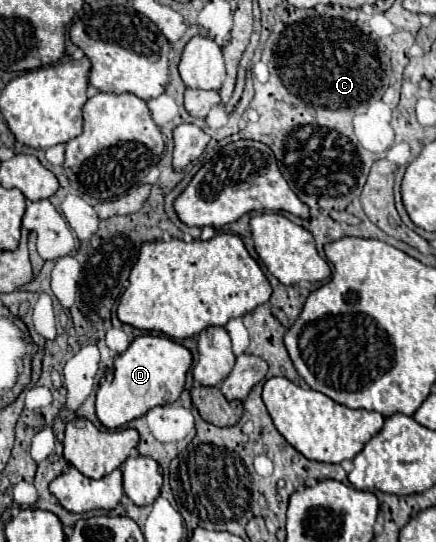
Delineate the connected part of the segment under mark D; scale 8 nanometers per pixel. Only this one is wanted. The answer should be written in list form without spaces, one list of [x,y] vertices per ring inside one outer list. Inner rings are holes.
[[[137,336],[125,352],[115,356],[111,384],[101,384],[97,390],[97,418],[105,428],[115,430],[147,414],[153,406],[173,404],[185,386],[191,360],[191,352],[167,336]]]

